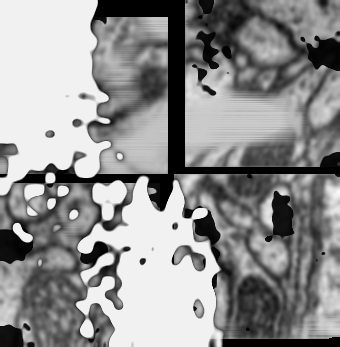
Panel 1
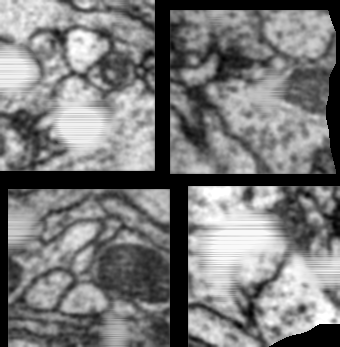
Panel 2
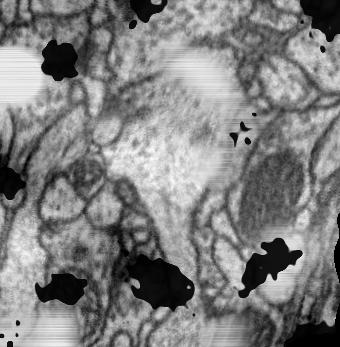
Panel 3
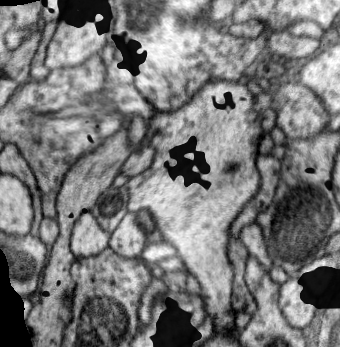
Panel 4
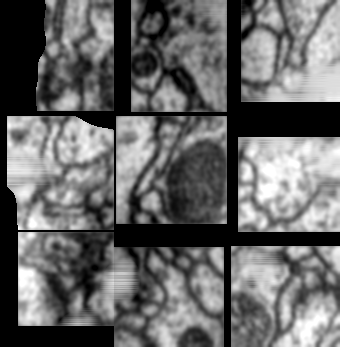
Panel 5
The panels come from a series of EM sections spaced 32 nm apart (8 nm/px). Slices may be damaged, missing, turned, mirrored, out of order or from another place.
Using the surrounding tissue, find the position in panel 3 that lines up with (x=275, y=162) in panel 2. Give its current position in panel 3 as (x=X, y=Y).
(x=204, y=28)

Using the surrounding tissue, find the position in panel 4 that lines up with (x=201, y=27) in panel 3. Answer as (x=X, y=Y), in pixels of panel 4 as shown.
(x=217, y=67)

